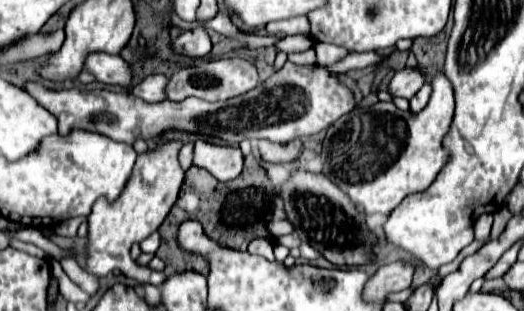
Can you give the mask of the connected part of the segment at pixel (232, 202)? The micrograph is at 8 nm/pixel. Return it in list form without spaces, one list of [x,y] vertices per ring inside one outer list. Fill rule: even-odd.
[[[254,156],[246,158],[242,176],[238,180],[232,180],[226,184],[220,184],[218,180],[214,180],[214,176],[210,176],[206,170],[192,166],[186,172],[184,184],[182,184],[174,208],[166,216],[162,228],[158,230],[162,236],[162,244],[156,252],[156,256],[166,262],[164,272],[168,276],[172,276],[174,272],[182,274],[182,272],[194,270],[198,274],[208,276],[208,260],[200,254],[186,252],[178,244],[178,228],[186,220],[198,220],[208,238],[212,238],[214,242],[218,242],[224,248],[232,248],[232,250],[240,250],[240,252],[244,252],[246,246],[256,238],[272,240],[272,234],[266,228],[266,224],[272,220],[272,202],[268,200],[268,192],[270,192],[270,180],[266,176],[266,170],[256,162]],[[260,214],[262,214],[262,228],[258,228]]]

